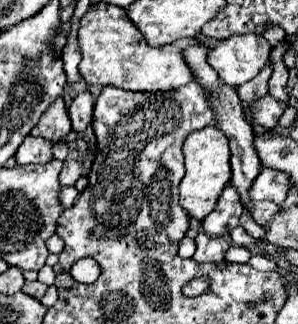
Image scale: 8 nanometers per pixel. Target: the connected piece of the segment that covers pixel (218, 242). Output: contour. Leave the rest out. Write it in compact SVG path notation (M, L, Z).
M199 233L195 237L195 243L197 243L197 251L195 251L193 259L199 263L207 263L207 261L219 263L225 259L227 249L231 247L225 237L211 237L207 233Z

